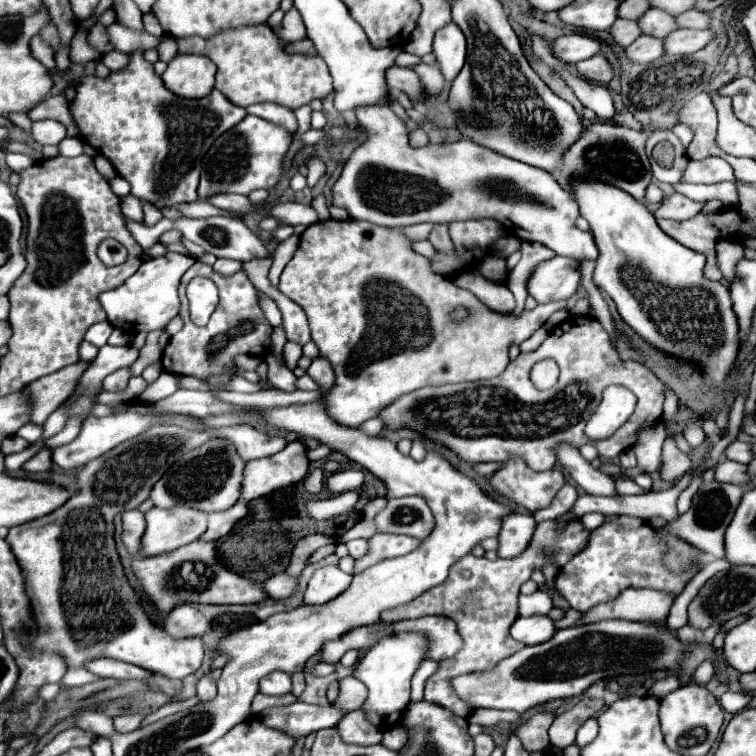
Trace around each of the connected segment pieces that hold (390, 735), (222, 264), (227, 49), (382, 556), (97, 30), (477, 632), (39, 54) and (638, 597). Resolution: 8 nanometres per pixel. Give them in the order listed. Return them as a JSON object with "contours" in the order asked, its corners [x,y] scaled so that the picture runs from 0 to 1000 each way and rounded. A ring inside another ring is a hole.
{"contours":[[[[524,958],[524,963],[508,968],[508,976],[505,976],[503,984],[508,984],[508,987],[516,989],[516,992],[532,989],[532,987],[537,984],[537,968],[534,968],[534,963],[532,963],[529,958]]],[[[288,341],[280,354],[283,354],[288,362],[296,365],[296,362],[304,362],[307,357],[315,357],[315,360],[317,360],[317,357],[320,357],[320,349],[317,349],[317,347],[310,347],[310,344],[294,344],[294,341]]],[[[349,32],[331,37],[307,37],[307,42],[294,42],[291,48],[280,48],[280,53],[257,48],[233,56],[235,69],[275,74],[288,87],[286,116],[307,138],[320,143],[341,135],[365,135],[370,140],[392,146],[418,130],[426,132],[439,122],[439,106],[431,93],[431,82],[423,74],[376,69],[368,61],[365,48]]],[[[495,706],[487,714],[487,730],[468,743],[468,762],[479,759],[484,751],[511,741],[511,738],[524,738],[545,730],[553,725],[556,714],[542,712],[542,709],[524,709],[524,706]]],[[[124,32],[122,34],[122,40],[119,40],[119,45],[116,45],[116,58],[122,61],[122,63],[127,63],[130,69],[146,69],[148,66],[148,61],[143,58],[143,50],[138,48],[138,34],[132,34],[132,32]]],[[[722,688],[714,690],[704,706],[704,714],[698,720],[698,725],[680,735],[680,738],[659,738],[659,741],[643,741],[643,738],[630,738],[624,733],[608,738],[608,743],[598,746],[593,765],[577,775],[569,778],[566,783],[556,786],[550,794],[524,802],[519,807],[505,810],[505,820],[508,823],[521,823],[521,820],[532,820],[532,817],[556,817],[563,812],[577,812],[577,815],[593,815],[595,820],[601,820],[606,825],[606,839],[614,847],[611,860],[606,860],[598,870],[582,873],[579,886],[563,899],[563,910],[561,910],[561,926],[566,929],[579,929],[587,937],[601,939],[604,947],[616,950],[624,940],[624,935],[608,925],[595,910],[595,897],[606,894],[606,889],[632,889],[632,886],[646,886],[651,881],[656,881],[661,873],[683,865],[688,857],[693,857],[690,849],[680,847],[675,841],[675,828],[680,825],[680,820],[688,815],[685,810],[685,788],[688,788],[688,775],[701,767],[704,754],[714,751],[720,746],[720,728],[728,730],[730,743],[743,751],[765,728],[772,725],[772,720],[778,717],[778,704],[770,698],[770,693],[765,688],[751,690],[749,701],[741,706],[735,706],[735,690],[733,688]],[[611,754],[622,754],[624,762],[622,767],[611,765]]],[[[45,48],[42,56],[40,56],[40,63],[42,63],[42,74],[45,77],[50,77],[63,93],[71,93],[71,87],[74,87],[71,85],[71,69],[69,69],[69,63],[58,53]]],[[[825,780],[815,794],[804,799],[791,799],[778,807],[765,825],[788,823],[788,820],[833,820],[833,823],[870,823],[884,815],[884,807],[892,796],[892,788],[878,788],[878,783],[862,780]]]]}

